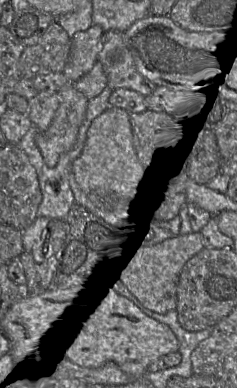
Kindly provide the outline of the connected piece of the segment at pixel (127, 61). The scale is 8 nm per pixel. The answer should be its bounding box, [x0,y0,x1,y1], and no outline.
[98,32,157,97]

